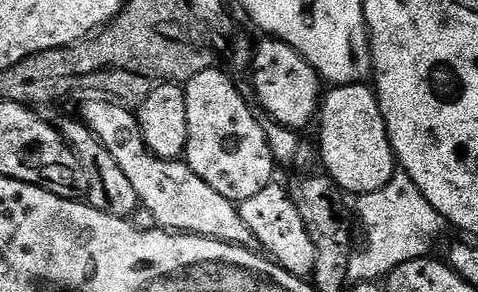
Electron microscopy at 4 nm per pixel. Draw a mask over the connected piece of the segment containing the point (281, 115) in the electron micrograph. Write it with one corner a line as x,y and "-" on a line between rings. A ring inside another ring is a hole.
268,36
253,49
249,66
251,85
255,88
255,97
259,100
258,108
267,112
266,116
281,127
304,131
312,128
319,116
321,98
325,93
325,85
319,73
289,43

